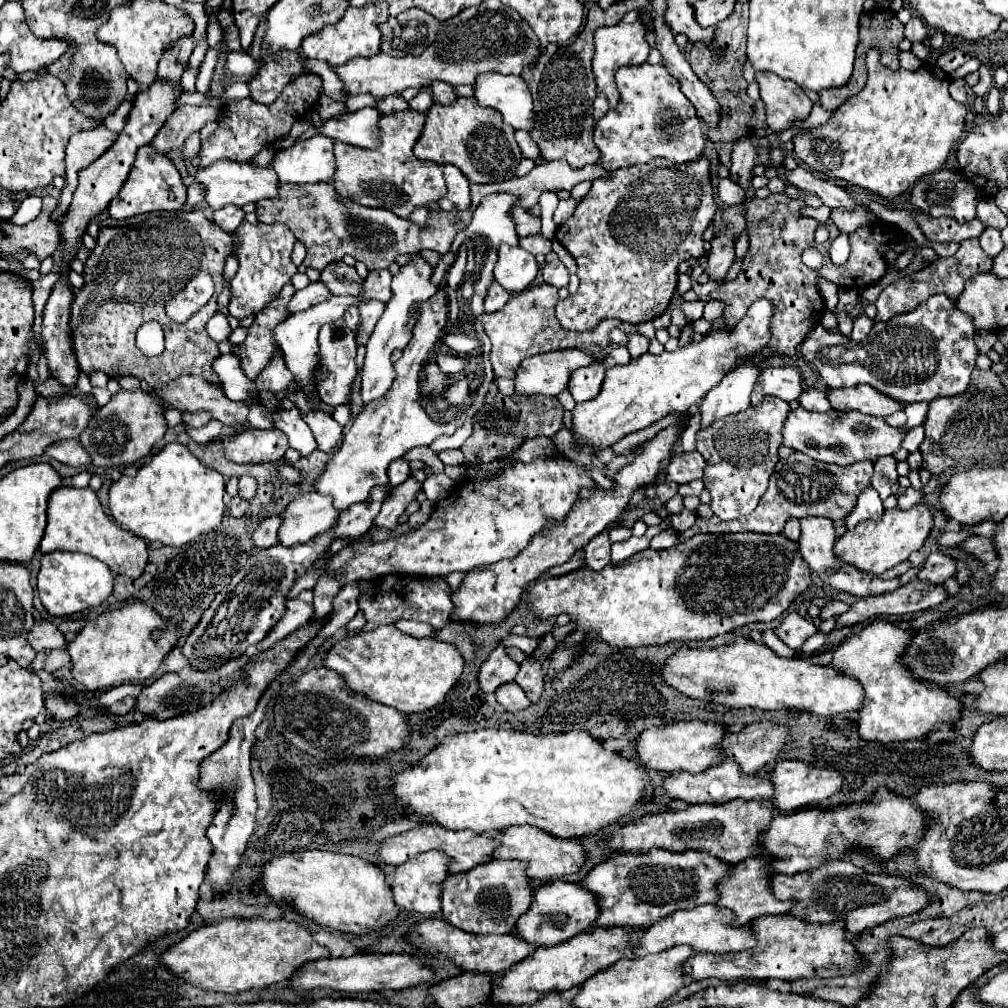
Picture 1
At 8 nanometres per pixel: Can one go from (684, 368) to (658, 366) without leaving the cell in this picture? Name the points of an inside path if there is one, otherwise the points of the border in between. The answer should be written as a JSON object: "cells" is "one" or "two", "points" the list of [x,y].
{"cells":"one","points":[[671,366]]}

